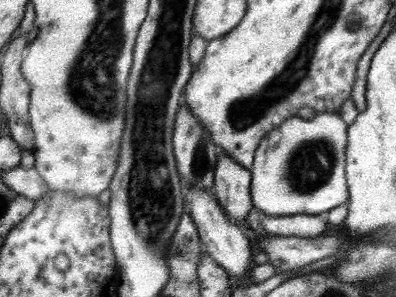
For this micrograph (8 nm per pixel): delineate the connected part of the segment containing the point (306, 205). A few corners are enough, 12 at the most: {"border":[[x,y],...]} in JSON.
{"border":[[297,115],[262,138],[251,172],[266,216],[349,199],[347,125]]}

